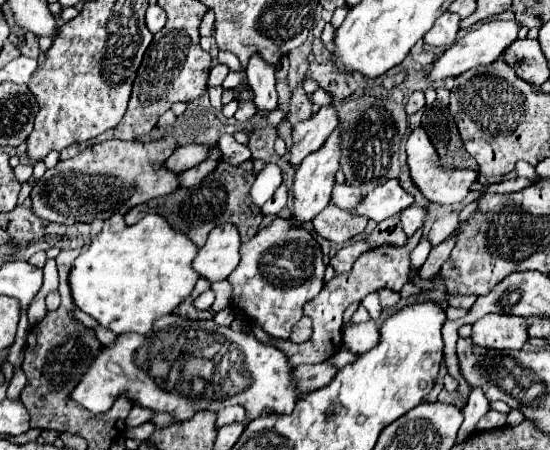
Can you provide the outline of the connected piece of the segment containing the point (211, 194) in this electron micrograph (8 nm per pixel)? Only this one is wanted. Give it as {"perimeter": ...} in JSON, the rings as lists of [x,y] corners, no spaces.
{"perimeter":[[[248,160],[248,162],[240,164],[240,166],[232,166],[232,164],[220,162],[218,170],[214,174],[210,174],[208,178],[204,178],[198,186],[178,188],[176,192],[172,192],[168,196],[162,196],[158,200],[146,202],[146,204],[140,204],[140,206],[136,206],[134,210],[130,210],[124,216],[124,222],[128,226],[136,224],[146,212],[154,210],[156,214],[162,214],[170,222],[170,226],[174,226],[174,230],[180,230],[182,234],[186,234],[196,246],[204,246],[206,236],[210,234],[212,228],[220,226],[222,222],[232,222],[234,226],[238,226],[240,240],[248,242],[250,238],[254,238],[254,234],[258,232],[258,226],[262,222],[262,220],[256,220],[258,216],[252,212],[252,208],[256,208],[252,204],[250,194],[248,194],[252,182],[254,182],[252,160]]]}

